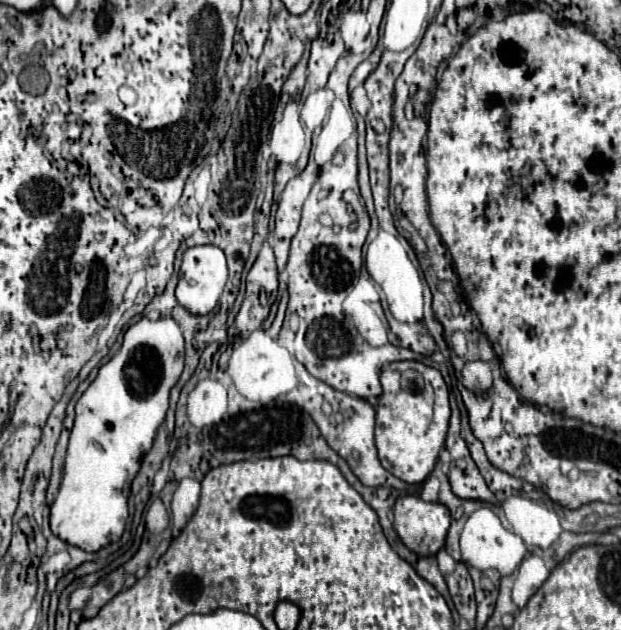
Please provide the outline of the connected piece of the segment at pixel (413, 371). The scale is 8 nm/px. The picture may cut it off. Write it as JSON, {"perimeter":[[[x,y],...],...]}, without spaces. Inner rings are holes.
{"perimeter":[[[393,362],[381,372],[383,394],[375,416],[375,446],[387,472],[407,484],[421,484],[433,470],[449,426],[449,392],[439,370],[423,362]]]}

